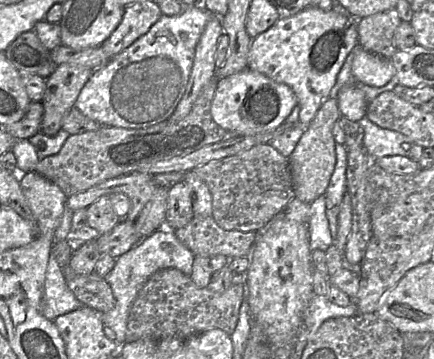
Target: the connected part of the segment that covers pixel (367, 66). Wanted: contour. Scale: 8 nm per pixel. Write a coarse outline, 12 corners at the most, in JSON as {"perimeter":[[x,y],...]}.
{"perimeter":[[354,47],[356,81],[382,87],[395,75],[390,59]]}

